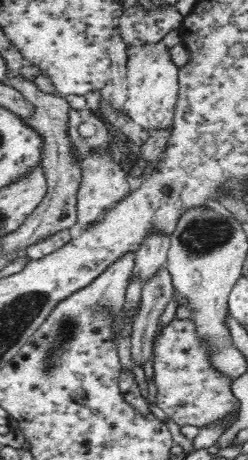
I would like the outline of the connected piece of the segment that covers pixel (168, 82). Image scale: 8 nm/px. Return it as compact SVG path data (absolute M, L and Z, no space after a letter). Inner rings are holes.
M162 41L154 45L136 42L127 57L127 114L147 132L170 128L179 93L178 69Z

